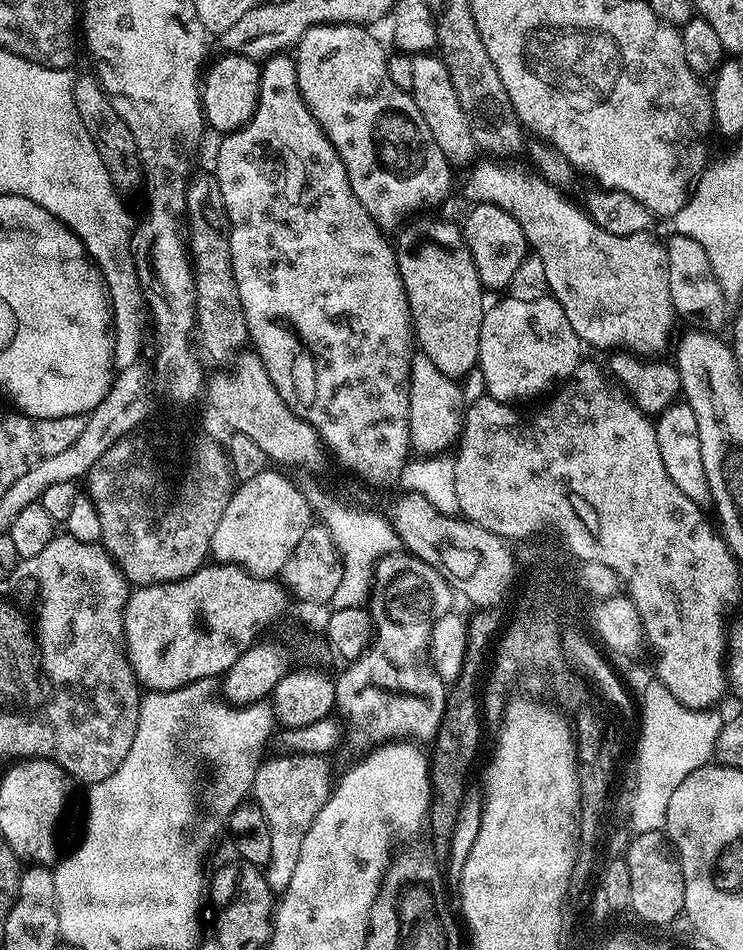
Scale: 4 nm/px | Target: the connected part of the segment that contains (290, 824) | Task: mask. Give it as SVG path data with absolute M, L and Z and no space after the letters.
M283 754L265 759L250 781L254 803L262 810L266 826L270 826L270 864L266 875L273 893L283 893L290 878L294 878L294 866L298 866L298 854L302 850L302 838L314 822L318 810L327 802L334 787L334 776L328 773L328 760L323 756Z

